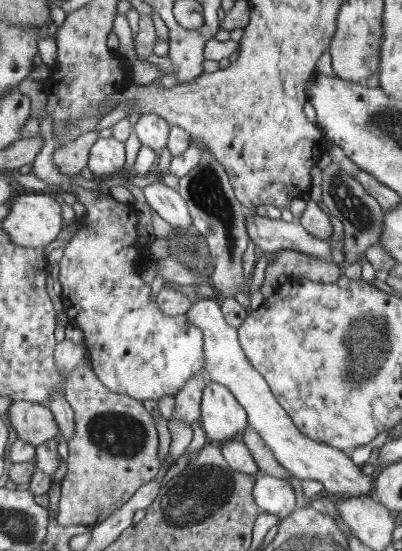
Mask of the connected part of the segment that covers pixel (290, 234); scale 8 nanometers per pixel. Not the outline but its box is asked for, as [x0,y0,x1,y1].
[246,212,332,262]

